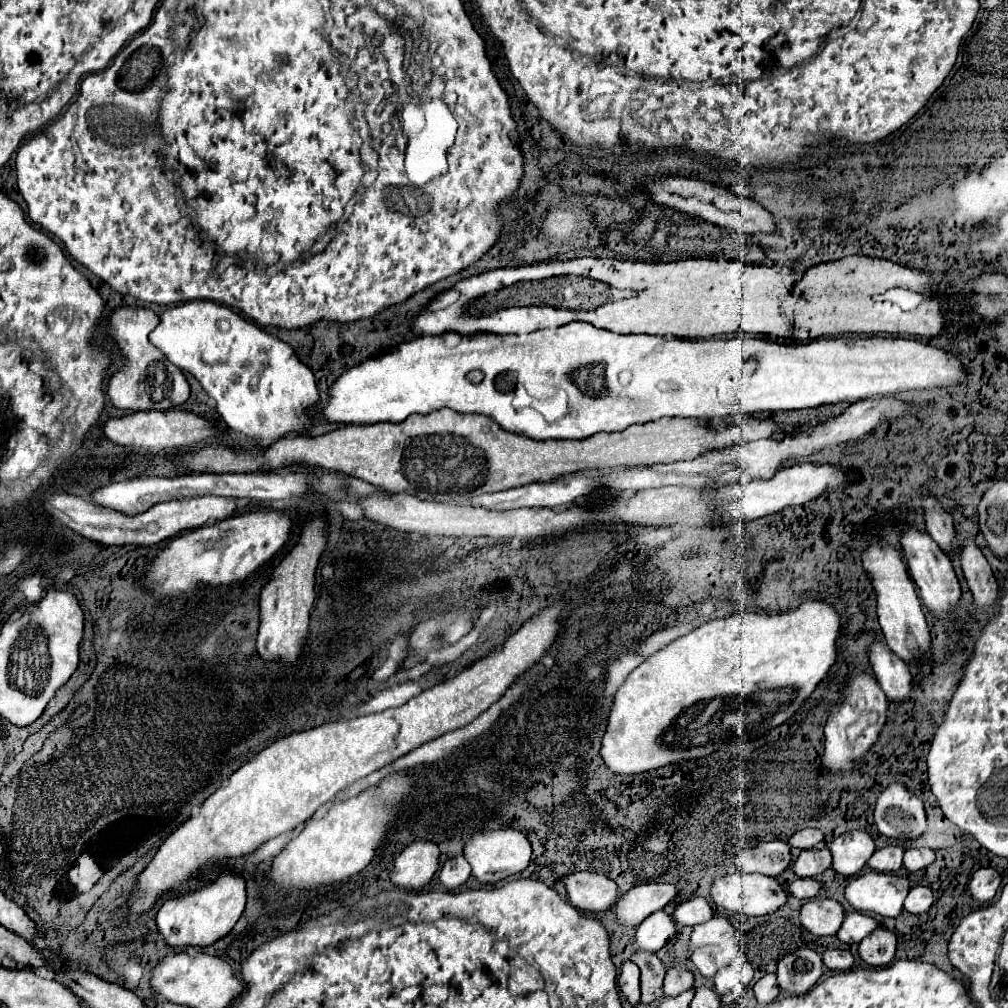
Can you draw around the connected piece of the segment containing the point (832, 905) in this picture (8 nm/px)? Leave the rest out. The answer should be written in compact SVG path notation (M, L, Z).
M825 897L805 901L799 911L801 927L817 937L835 935L835 931L843 923L843 917L845 917L845 911L841 903L837 903L835 899L825 899Z

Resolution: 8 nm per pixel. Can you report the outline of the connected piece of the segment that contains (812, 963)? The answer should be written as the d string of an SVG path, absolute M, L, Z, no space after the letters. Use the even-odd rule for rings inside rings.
M799 947L777 963L777 983L783 991L803 995L805 987L813 987L823 975L821 955L809 947Z

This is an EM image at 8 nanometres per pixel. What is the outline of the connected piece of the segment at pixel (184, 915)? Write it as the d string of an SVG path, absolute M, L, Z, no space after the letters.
M223 869L211 883L203 885L201 889L169 897L157 913L157 927L171 947L205 947L233 929L245 909L245 899L245 879L229 869Z

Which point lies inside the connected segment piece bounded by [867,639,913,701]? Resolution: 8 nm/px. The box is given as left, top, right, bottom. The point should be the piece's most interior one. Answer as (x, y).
(893, 675)

